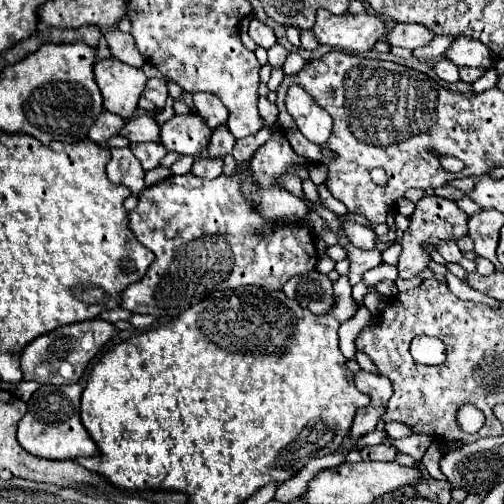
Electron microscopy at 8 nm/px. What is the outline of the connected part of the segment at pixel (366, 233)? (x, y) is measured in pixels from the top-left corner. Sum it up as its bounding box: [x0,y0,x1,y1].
[340,215,376,249]

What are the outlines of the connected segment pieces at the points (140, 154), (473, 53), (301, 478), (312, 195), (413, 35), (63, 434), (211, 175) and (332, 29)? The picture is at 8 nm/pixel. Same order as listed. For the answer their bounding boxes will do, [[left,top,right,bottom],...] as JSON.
[[130,143,168,171],[446,37,494,69],[276,453,344,503],[304,179,324,207],[388,23,436,49],[16,383,98,459],[192,157,224,179],[312,9,388,53]]

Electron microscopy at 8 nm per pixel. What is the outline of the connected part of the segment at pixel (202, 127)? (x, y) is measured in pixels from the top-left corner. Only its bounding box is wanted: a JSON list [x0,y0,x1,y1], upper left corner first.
[160,111,212,157]

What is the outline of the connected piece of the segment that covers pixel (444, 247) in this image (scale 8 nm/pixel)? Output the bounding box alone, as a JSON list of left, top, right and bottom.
[436,241,462,263]

